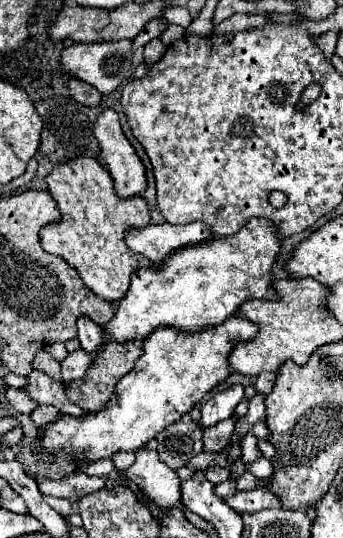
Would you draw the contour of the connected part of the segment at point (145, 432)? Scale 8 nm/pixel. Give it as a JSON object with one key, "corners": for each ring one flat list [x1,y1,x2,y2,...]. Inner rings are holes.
{"corners":[[231,316,217,328,201,328,201,332,183,332,173,326,161,326,157,332,151,332,143,342,143,356,135,362,133,370,123,376,117,384,115,398,109,402,109,406,97,414,85,414,85,416,59,416,57,422,47,424,43,430,43,436,37,440,41,448,47,452,65,452,75,458,81,458,89,464,81,468,81,472,89,476,107,476,115,470,115,464,111,456,115,452,135,452,137,448,143,448,151,438,155,438,159,432,163,432,169,424,177,422,183,414,187,414,207,392,211,392,215,386,223,384,229,370,229,354,239,342,249,342,259,334,259,326,245,316]]}

